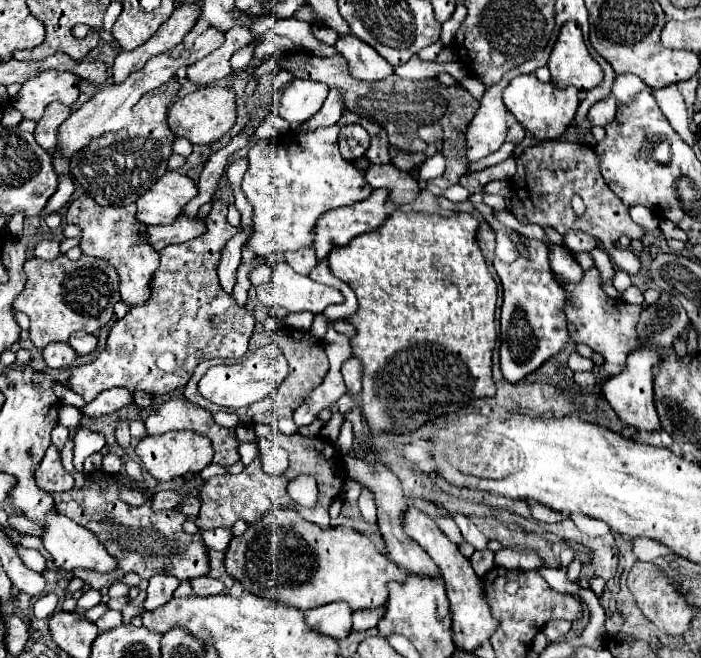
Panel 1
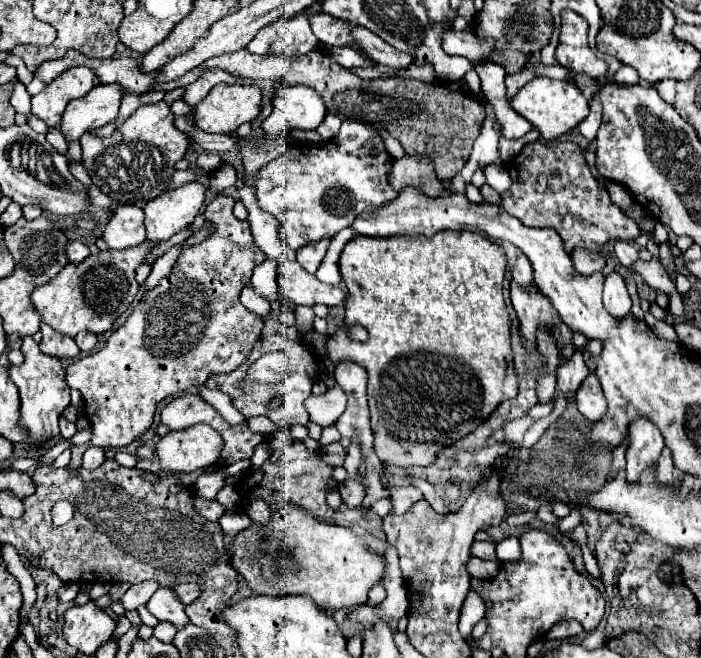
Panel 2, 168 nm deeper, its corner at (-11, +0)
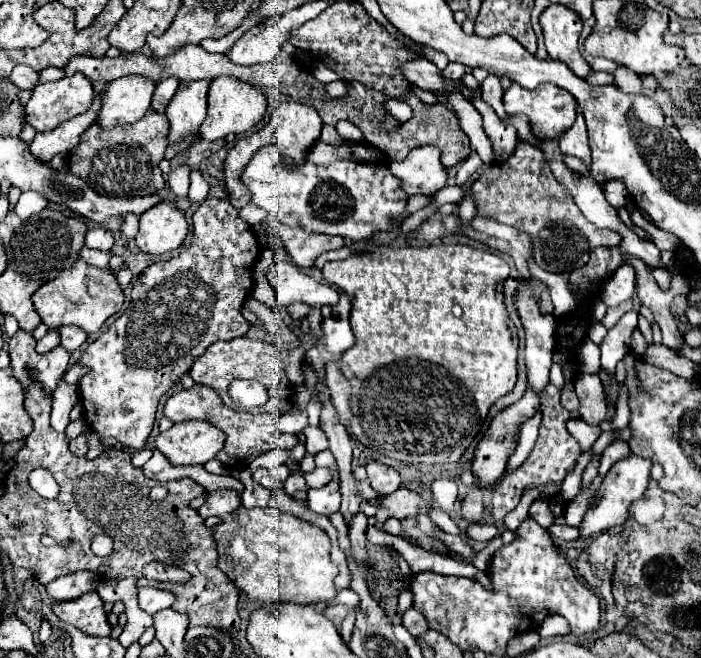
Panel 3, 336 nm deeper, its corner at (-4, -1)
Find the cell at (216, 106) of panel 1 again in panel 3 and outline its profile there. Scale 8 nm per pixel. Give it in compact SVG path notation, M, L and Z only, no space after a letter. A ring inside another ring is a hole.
M216 77L212 79L208 89L208 115L200 125L200 137L214 141L226 137L228 133L240 135L250 127L254 127L264 117L264 111L266 111L266 97L256 87L246 85L232 77Z

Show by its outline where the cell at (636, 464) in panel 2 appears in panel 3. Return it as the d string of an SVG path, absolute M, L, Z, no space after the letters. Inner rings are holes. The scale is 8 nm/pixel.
M628 455L612 465L612 469L608 471L608 475L604 477L604 481L600 485L596 507L590 507L580 523L582 537L588 537L592 533L598 533L598 531L604 531L604 529L610 529L616 525L622 525L628 519L630 503L640 499L648 487L650 467L652 467L652 461L646 457L640 457L640 455Z

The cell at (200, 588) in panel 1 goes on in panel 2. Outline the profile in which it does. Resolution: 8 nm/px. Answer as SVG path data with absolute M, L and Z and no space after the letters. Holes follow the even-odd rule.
M177 584L177 586L173 586L173 590L175 590L175 596L183 604L191 604L201 594L201 586L199 584Z

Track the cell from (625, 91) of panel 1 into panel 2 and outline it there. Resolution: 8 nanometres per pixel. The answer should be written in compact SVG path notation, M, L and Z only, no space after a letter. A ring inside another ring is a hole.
M621 66L617 72L615 72L615 82L617 84L637 84L639 82L639 76L637 72L631 68L631 66Z

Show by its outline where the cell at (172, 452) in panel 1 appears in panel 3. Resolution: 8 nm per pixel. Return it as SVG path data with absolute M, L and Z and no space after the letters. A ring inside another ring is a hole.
M182 421L156 437L156 449L172 465L204 465L224 447L224 433L206 421Z

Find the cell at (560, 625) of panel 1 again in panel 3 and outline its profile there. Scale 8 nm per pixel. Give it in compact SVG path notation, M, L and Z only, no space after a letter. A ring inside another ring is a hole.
M552 615L552 617L546 617L536 631L538 631L540 637L548 639L548 637L558 637L558 635L568 635L570 633L570 625L568 625L568 621L564 617Z

